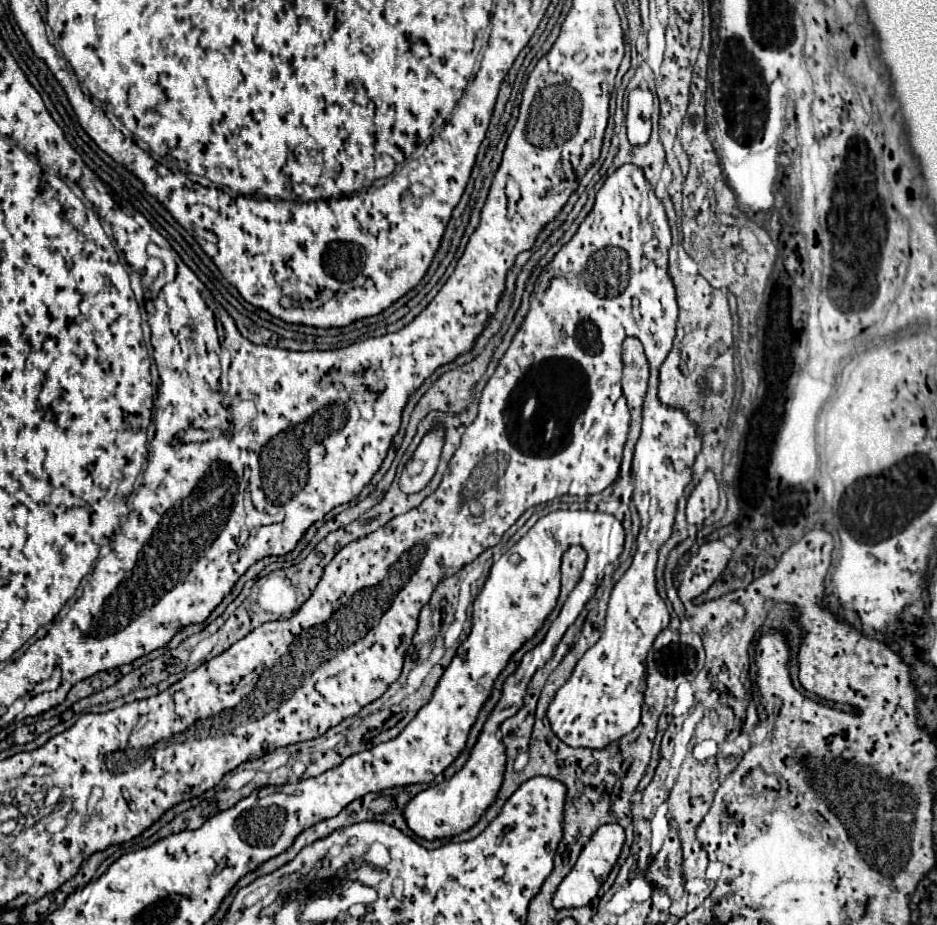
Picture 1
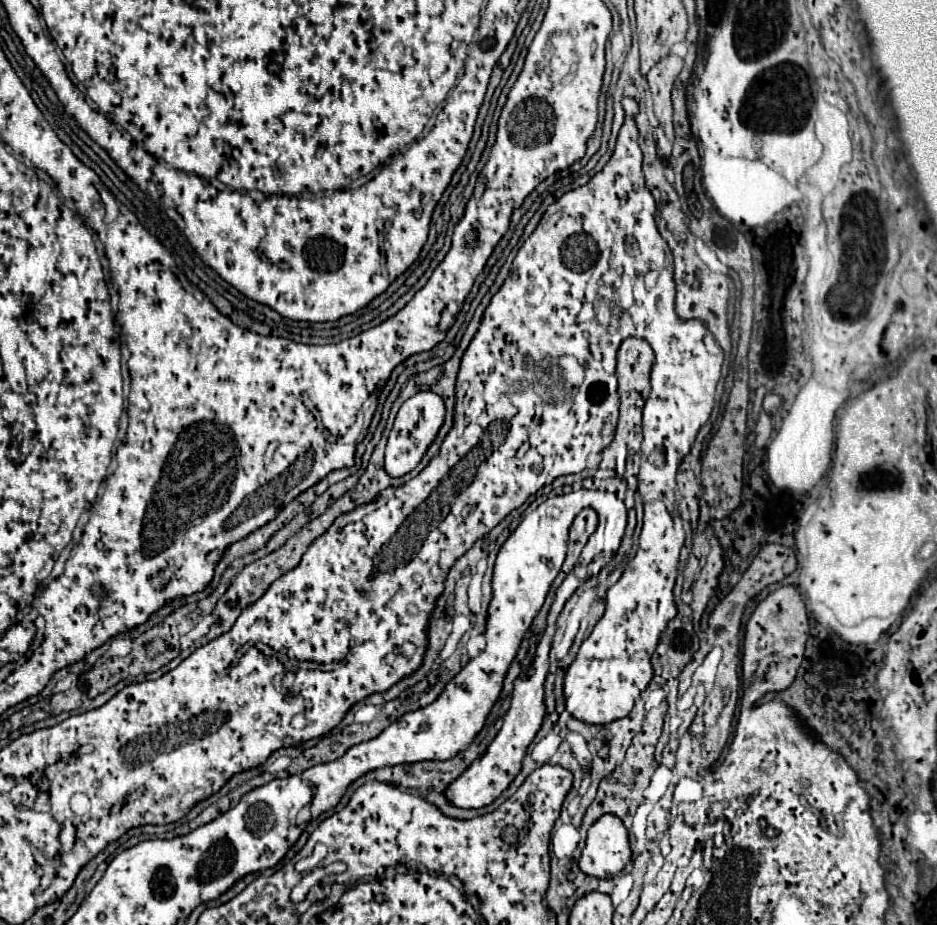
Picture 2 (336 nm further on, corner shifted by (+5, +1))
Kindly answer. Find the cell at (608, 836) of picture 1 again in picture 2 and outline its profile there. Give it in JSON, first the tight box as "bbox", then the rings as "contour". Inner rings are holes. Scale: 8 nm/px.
{"bbox":[580,814,632,878],"contour":[[[604,814],[588,830],[580,856],[580,868],[594,878],[614,878],[632,860],[630,838],[624,822],[616,814]]]}

